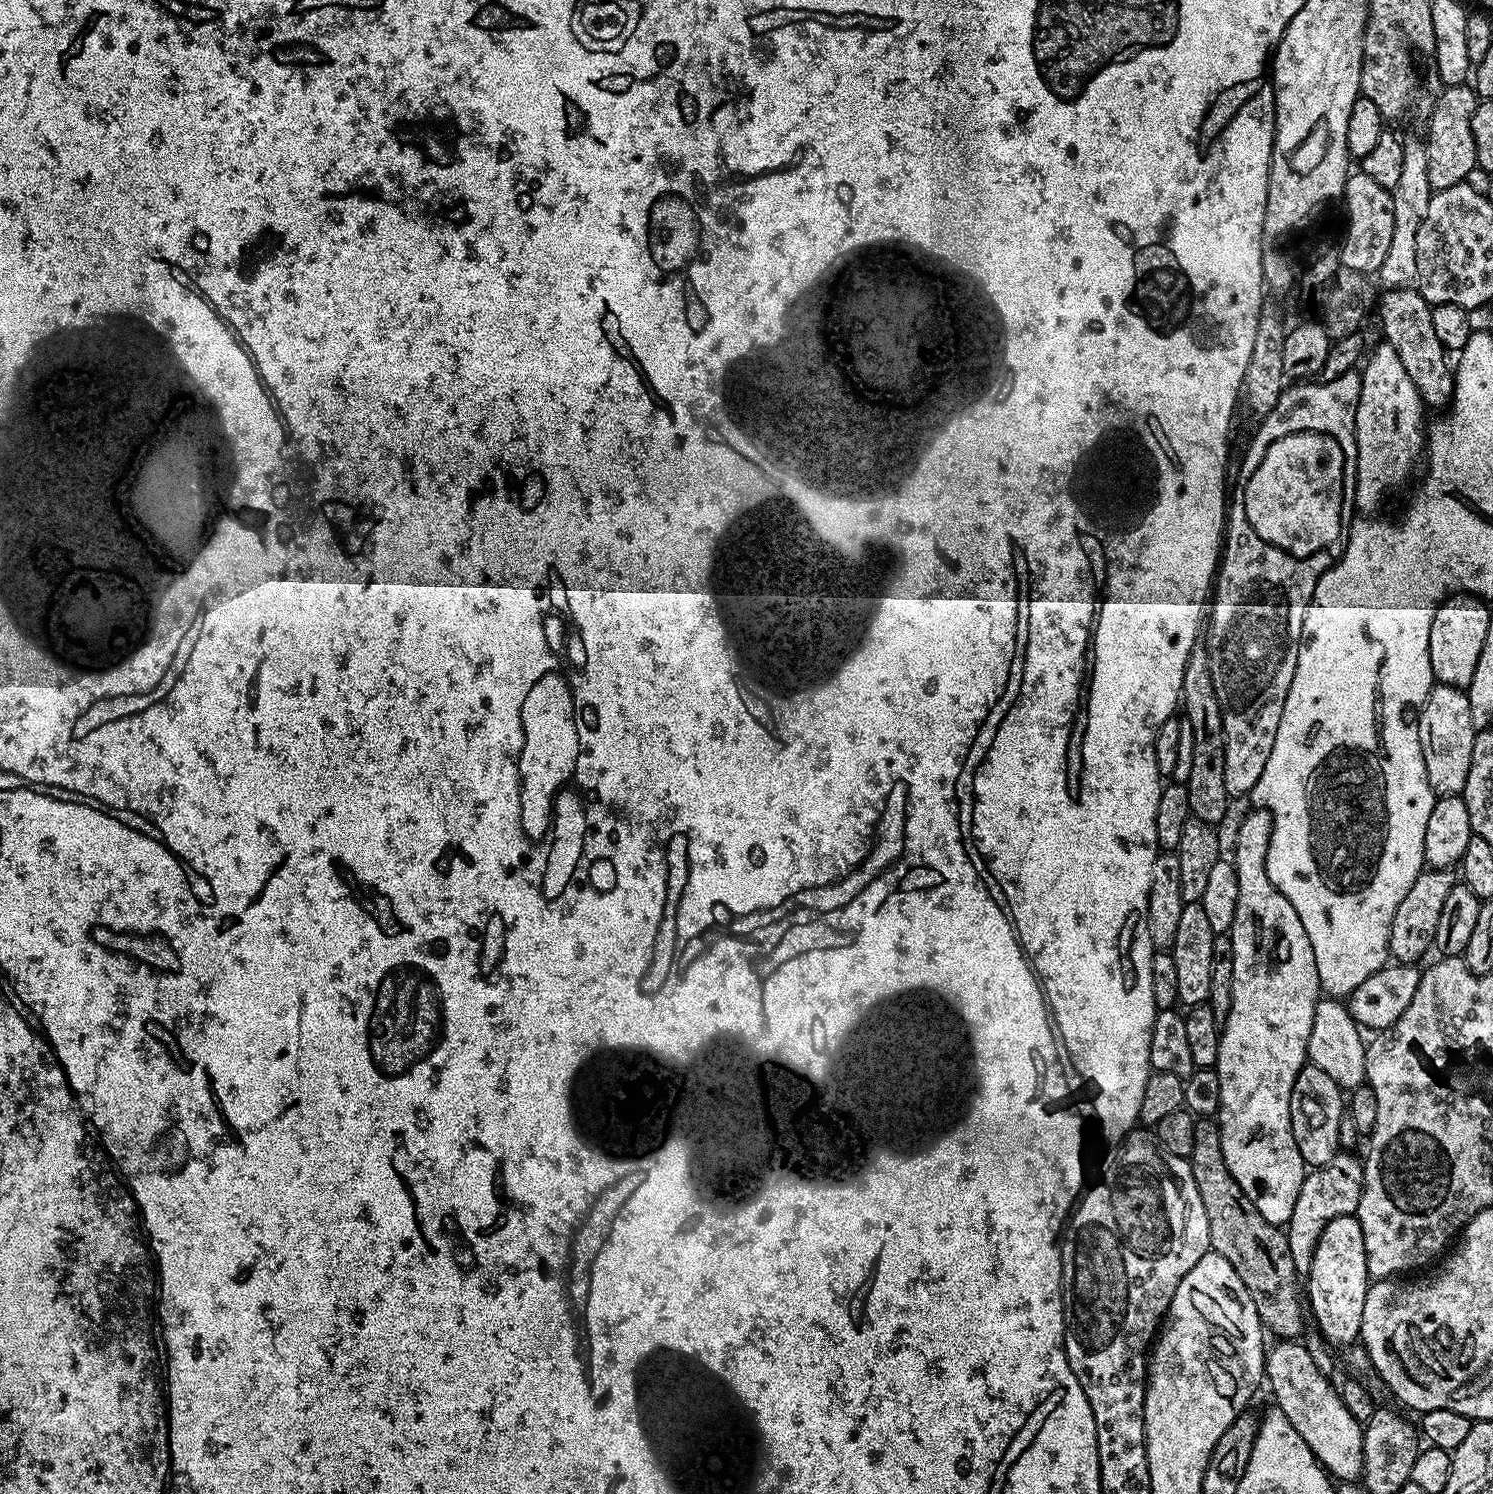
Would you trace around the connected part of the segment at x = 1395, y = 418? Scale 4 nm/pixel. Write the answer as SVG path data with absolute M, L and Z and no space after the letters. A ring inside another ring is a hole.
M1380 342L1376 349L1367 353L1366 359L1362 364L1360 372L1360 397L1358 398L1358 414L1356 415L1356 483L1354 485L1354 504L1357 509L1361 508L1361 513L1372 514L1375 508L1380 508L1387 498L1388 492L1392 492L1395 488L1400 488L1412 476L1412 471L1416 468L1416 463L1421 463L1422 457L1426 452L1426 419L1424 420L1424 412L1426 413L1426 405L1420 399L1418 390L1414 386L1414 382L1410 382L1410 374L1406 374L1406 369L1402 366L1401 360L1398 358L1398 350L1394 350L1394 346L1390 346L1386 342Z

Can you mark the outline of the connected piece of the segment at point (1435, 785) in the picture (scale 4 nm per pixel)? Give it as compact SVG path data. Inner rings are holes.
M1437 683L1420 707L1420 741L1422 758L1426 762L1426 778L1437 797L1463 793L1470 770L1477 729L1470 722L1470 702L1465 689Z

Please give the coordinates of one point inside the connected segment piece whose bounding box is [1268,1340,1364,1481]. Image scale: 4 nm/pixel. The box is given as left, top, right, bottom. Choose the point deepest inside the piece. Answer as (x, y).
(1315, 1408)

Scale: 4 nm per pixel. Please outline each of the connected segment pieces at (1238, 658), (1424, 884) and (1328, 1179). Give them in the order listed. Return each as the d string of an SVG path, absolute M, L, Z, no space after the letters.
M1234 492L1226 516L1222 561L1210 596L1210 611L1206 616L1210 678L1214 678L1214 694L1218 694L1218 706L1222 706L1226 790L1232 798L1247 797L1258 784L1258 778L1262 778L1262 770L1266 770L1270 750L1274 750L1278 722L1282 722L1286 694L1290 690L1298 662L1302 622L1306 618L1308 605L1312 602L1314 586L1318 586L1318 578L1322 578L1328 569L1306 568L1308 562L1296 562L1288 554L1290 548L1260 534L1260 530L1244 516L1242 492Z
M1428 868L1415 873L1414 879L1416 881L1413 884L1411 881L1406 887L1406 898L1402 898L1391 913L1388 951L1391 959L1401 964L1416 964L1428 951L1433 951L1438 918L1442 914L1446 894L1450 894L1450 890L1458 882L1457 873L1446 868Z
M1348 1150L1336 1153L1330 1162L1313 1167L1305 1175L1302 1190L1298 1190L1298 1202L1294 1202L1294 1214L1290 1214L1286 1231L1290 1242L1290 1258L1294 1258L1296 1271L1306 1274L1314 1262L1314 1250L1322 1238L1322 1230L1334 1222L1334 1218L1354 1216L1362 1198L1364 1166L1361 1157Z

